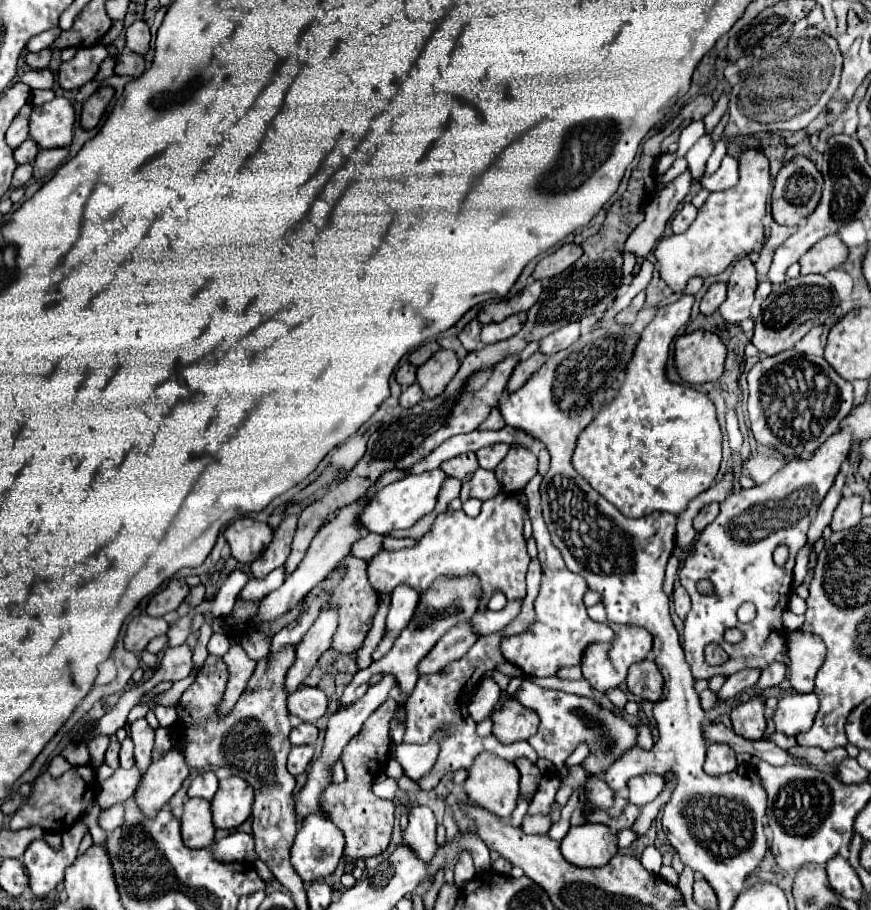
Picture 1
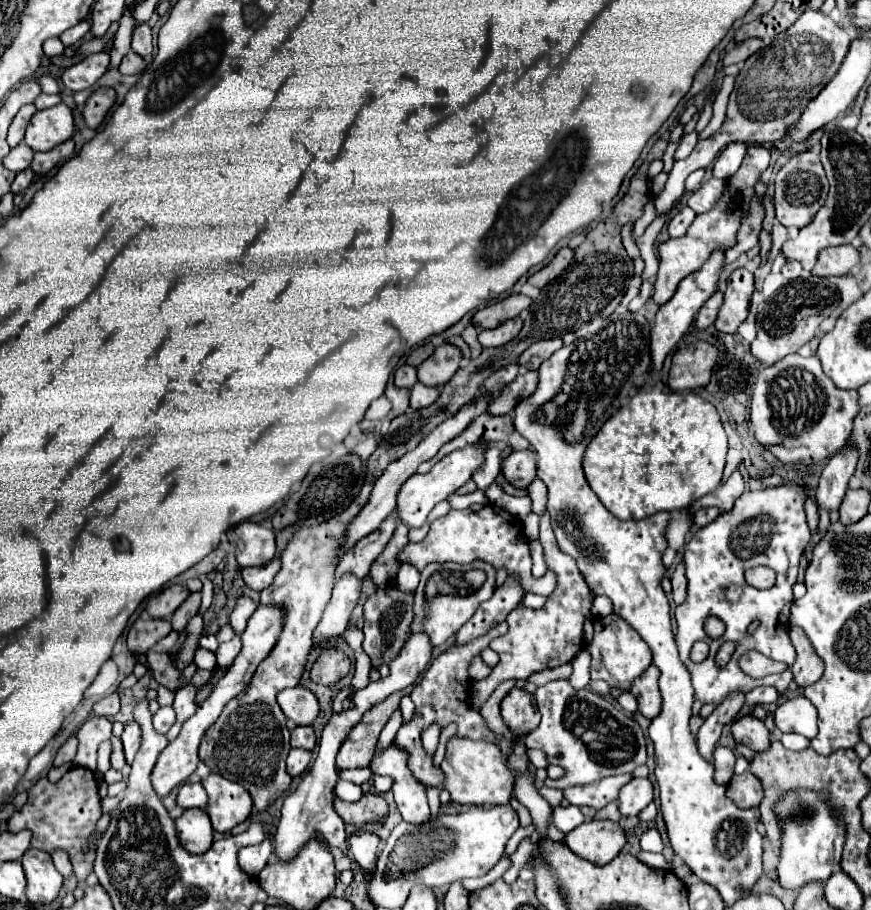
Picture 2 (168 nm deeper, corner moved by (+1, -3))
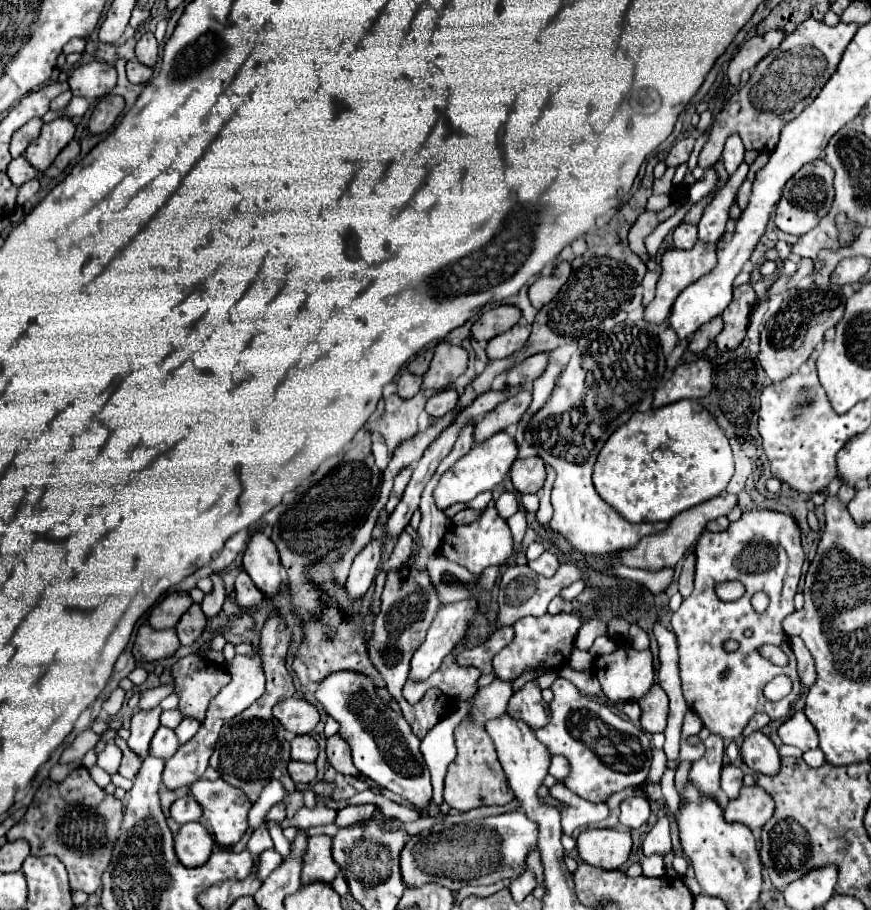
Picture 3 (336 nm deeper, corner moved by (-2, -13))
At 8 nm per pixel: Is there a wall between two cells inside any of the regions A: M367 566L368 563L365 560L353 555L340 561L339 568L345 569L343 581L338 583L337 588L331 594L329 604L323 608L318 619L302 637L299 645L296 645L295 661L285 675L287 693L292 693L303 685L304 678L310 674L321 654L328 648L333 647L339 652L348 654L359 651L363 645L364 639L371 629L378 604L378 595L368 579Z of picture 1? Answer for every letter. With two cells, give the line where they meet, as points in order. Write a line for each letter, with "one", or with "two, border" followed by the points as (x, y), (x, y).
A: two, border (323, 610), (334, 604), (338, 612), (337, 625), (332, 637), (331, 646)

